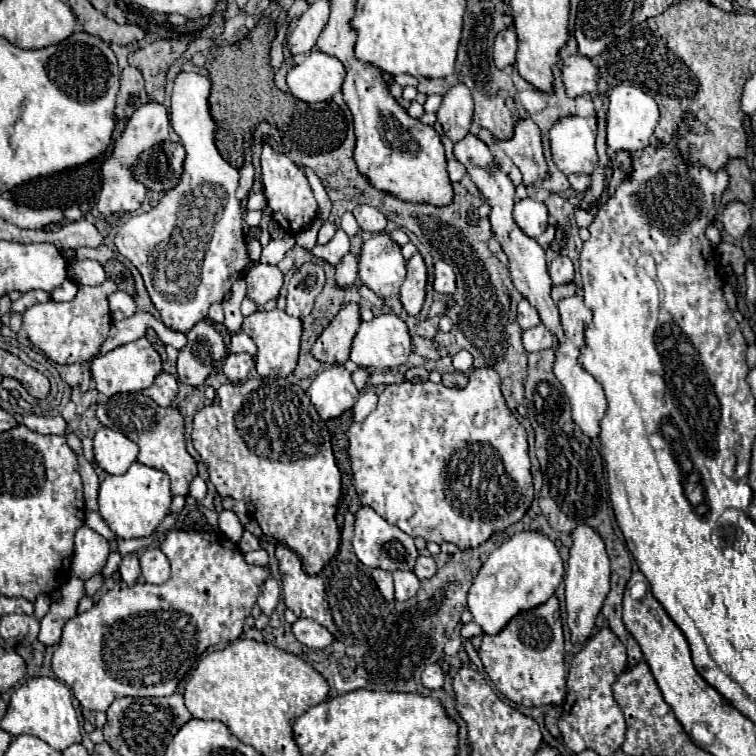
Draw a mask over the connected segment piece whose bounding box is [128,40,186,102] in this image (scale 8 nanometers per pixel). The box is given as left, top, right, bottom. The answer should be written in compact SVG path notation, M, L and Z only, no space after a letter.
M156 40L128 56L128 64L138 68L146 80L146 92L154 102L164 102L168 66L186 50L180 40Z

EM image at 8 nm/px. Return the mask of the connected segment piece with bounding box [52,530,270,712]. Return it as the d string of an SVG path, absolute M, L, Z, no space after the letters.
M170 530L160 548L172 564L172 576L166 584L134 584L108 590L90 610L76 614L64 626L62 640L52 656L52 670L80 702L92 712L106 712L122 696L170 696L178 682L194 666L196 658L212 644L234 642L242 634L246 616L256 602L260 584L270 570L244 562L238 546L222 532L184 532Z

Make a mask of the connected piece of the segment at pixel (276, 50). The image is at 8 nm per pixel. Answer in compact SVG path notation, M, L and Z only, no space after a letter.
M286 26L278 30L274 42L272 42L272 48L270 48L270 66L272 70L278 70L282 66L282 44L284 44L284 34L286 34Z

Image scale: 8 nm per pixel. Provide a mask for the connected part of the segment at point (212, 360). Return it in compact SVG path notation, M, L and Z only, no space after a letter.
M200 322L186 334L188 342L178 352L178 380L200 386L226 354L226 346L212 322Z

